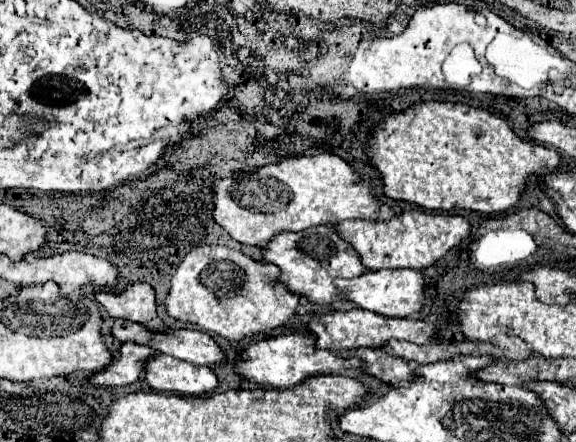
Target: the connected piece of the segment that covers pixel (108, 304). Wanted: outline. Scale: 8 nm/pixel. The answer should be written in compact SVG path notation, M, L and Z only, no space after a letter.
M137 282L125 288L121 294L113 292L99 292L97 302L105 306L111 318L123 318L131 322L141 322L153 332L165 332L167 326L157 314L157 298L155 290L145 284Z

